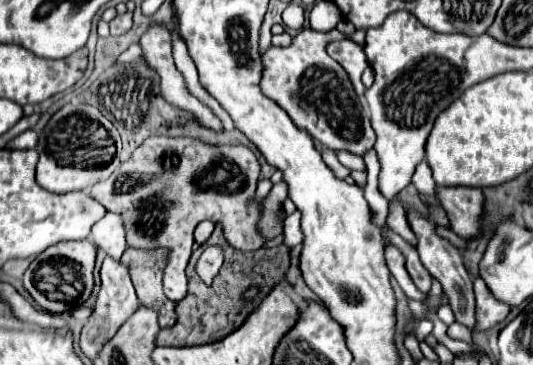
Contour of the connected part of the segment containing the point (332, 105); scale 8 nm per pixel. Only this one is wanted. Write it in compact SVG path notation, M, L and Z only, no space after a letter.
M303 28L289 46L269 46L269 50L261 54L263 74L259 86L263 94L277 102L289 114L297 128L307 130L311 138L319 140L333 152L345 150L361 156L375 146L377 136L371 128L369 116L363 114L363 106L351 86L347 72L327 54L327 44L331 40L349 38L362 45L365 34L365 30L359 29L351 36L345 36L339 30L317 32L311 28Z

